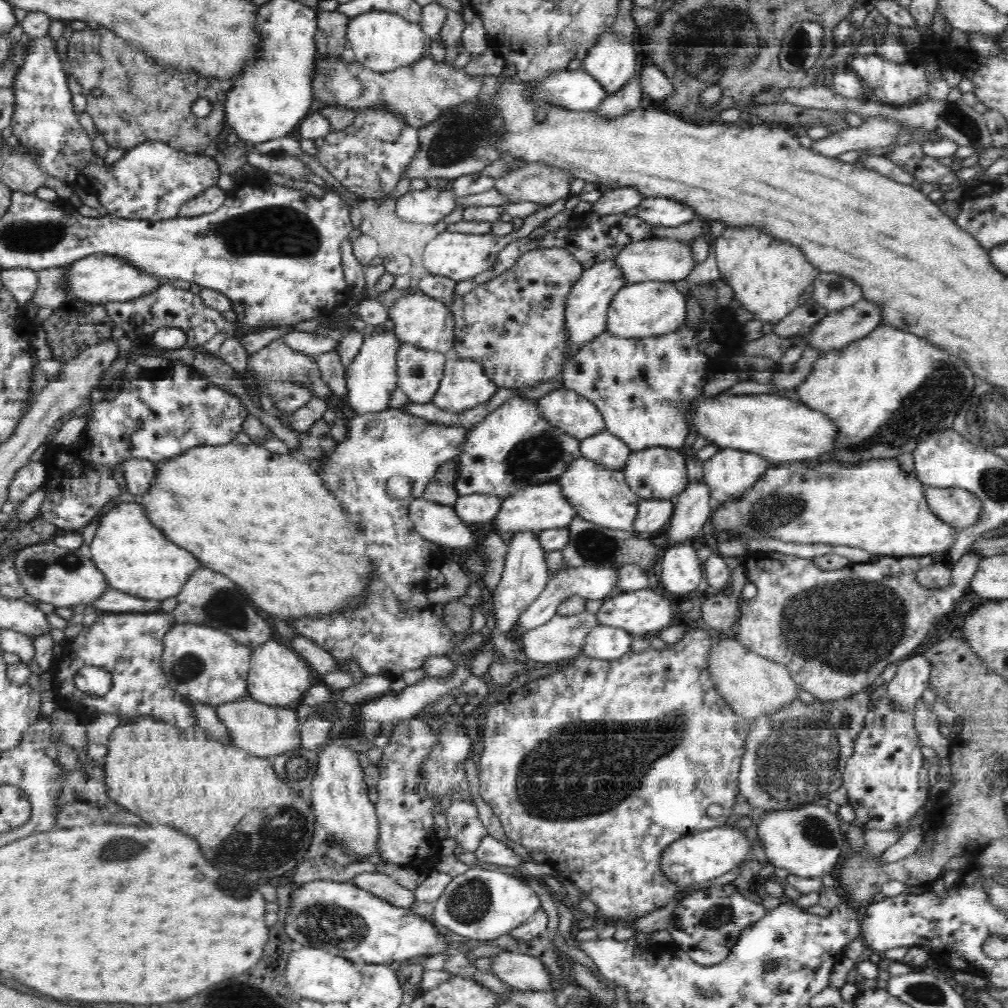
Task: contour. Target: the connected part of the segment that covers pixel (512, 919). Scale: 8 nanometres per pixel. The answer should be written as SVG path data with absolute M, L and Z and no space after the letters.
M471 866L463 874L451 878L450 884L444 889L433 907L432 917L439 925L467 939L487 941L512 933L518 926L525 924L536 910L540 910L541 905L538 895L517 876L517 872L497 867L490 870L490 868Z

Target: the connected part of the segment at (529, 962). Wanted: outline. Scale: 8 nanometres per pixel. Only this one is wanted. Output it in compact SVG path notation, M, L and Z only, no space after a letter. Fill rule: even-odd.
M512 951L492 957L489 973L498 976L513 990L542 990L550 982L550 976L538 957Z

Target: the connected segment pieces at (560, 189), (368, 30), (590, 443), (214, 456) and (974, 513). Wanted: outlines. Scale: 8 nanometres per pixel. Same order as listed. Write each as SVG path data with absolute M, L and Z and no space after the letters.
M529 163L519 166L502 178L496 178L494 189L502 193L510 203L533 202L542 205L542 208L547 208L559 199L571 196L570 184L574 179L575 176L572 176L568 170L563 170L562 167L546 163Z
M368 11L351 17L346 36L348 46L353 51L351 56L356 62L374 72L391 73L393 70L406 68L426 54L426 36L420 25L388 11Z
M607 430L593 434L580 441L580 453L607 469L622 469L632 450L624 440Z
M229 443L221 446L200 446L180 454L175 459L168 460L166 464L156 465L157 470L150 488L138 498L139 502L146 507L150 521L160 530L164 530L164 534L168 534L172 542L176 542L178 546L184 546L186 550L192 550L192 554L196 554L196 558L200 558L204 566L208 566L210 570L220 570L220 574L228 574L228 578L238 582L238 586L246 590L246 596L250 596L252 602L260 606L262 610L285 620L300 618L300 616L318 616L318 614L326 616L326 614L352 608L354 604L360 602L360 598L364 598L364 584L368 582L368 578L372 578L370 562L364 552L364 542L360 540L360 532L350 522L348 514L342 512L335 495L324 486L323 478L313 463L299 462L291 454L270 452L261 444Z
M925 487L929 509L953 529L967 529L979 521L982 501L966 489Z

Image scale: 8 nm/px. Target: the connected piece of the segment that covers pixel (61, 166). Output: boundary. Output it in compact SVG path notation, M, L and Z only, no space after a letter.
M46 36L35 38L28 46L25 61L13 78L13 95L16 99L15 111L11 116L9 126L12 127L15 144L22 144L27 154L35 158L42 173L54 177L70 186L78 186L97 196L100 206L106 211L106 215L116 218L140 218L148 221L164 221L179 216L180 208L184 202L195 198L204 190L217 186L220 167L213 157L204 154L190 154L170 146L162 141L144 141L123 154L120 161L114 166L106 167L104 158L92 151L92 138L80 125L78 114L72 105L72 93L68 89L66 79L66 62L59 42L55 48L54 40Z

